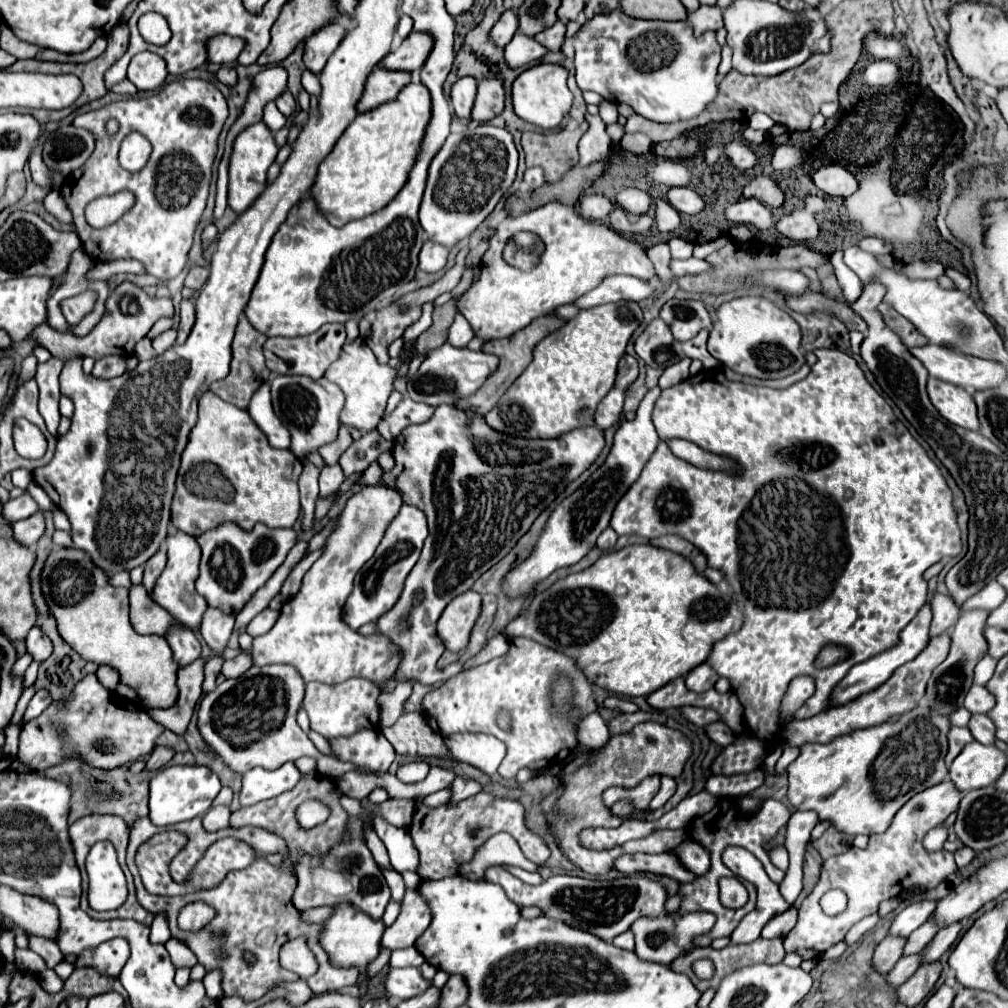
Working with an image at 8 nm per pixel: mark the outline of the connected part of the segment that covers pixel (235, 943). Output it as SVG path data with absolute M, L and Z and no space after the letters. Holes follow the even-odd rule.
M137 817L135 823L131 825L126 860L131 873L133 873L133 879L135 879L139 903L153 915L165 913L169 929L171 929L171 935L177 941L183 941L195 953L197 961L207 971L213 971L213 969L221 971L221 987L223 987L223 993L227 997L237 995L243 1001L255 1001L255 999L261 999L279 981L283 981L283 971L285 969L279 965L279 949L281 949L281 945L285 941L289 941L289 939L293 939L297 935L307 935L309 937L309 947L313 949L313 953L315 953L315 957L319 961L319 971L313 977L309 977L309 987L313 989L315 995L333 993L337 989L343 989L347 985L355 985L357 983L357 977L359 977L359 969L357 967L353 967L353 969L347 967L345 969L345 967L335 967L335 965L329 963L327 951L319 945L319 933L321 933L323 925L321 923L307 923L307 921L303 921L301 919L301 911L295 909L291 897L293 897L293 891L297 887L297 877L295 877L295 869L293 869L293 863L291 863L291 857L289 857L289 849L285 845L283 837L279 837L279 835L267 831L267 829L253 827L253 825L245 825L245 827L239 827L239 829L221 829L221 831L209 833L209 831L203 829L201 817L195 817L191 821L183 821L183 823L177 823L177 825L171 825L171 827L157 827L157 825L153 825L149 821L149 817ZM169 829L181 831L187 837L187 845L169 863L169 873L171 873L175 883L185 883L189 879L189 873L197 865L197 861L205 855L207 847L213 845L215 841L219 841L221 837L237 837L237 839L241 839L245 843L251 843L261 853L281 853L283 855L283 863L279 867L275 867L275 865L269 865L265 861L257 861L257 863L249 865L247 869L229 871L227 877L217 887L201 889L201 891L195 891L195 893L189 893L189 895L179 895L179 897L151 895L151 893L147 893L147 889L143 889L139 873L135 873L135 855L139 845L143 845L149 837L153 837L155 833L169 831ZM197 899L201 899L201 901L209 903L211 907L215 907L217 909L217 917L211 921L209 927L201 929L199 933L181 931L177 927L179 909L183 905L191 903L191 901L197 901ZM217 949L227 951L229 957L227 959L217 959L215 957ZM245 953L251 953L255 957L255 963L247 963L243 959Z

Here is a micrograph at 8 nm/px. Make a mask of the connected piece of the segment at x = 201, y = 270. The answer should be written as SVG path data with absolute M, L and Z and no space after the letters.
M201 265L191 267L191 271L187 273L187 279L185 279L185 287L189 287L189 289L201 289L205 285L207 277L209 277L209 269L207 267L201 267Z

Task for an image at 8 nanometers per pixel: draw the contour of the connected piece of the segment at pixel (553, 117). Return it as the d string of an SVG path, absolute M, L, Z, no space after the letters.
M541 63L541 65L529 67L527 71L523 71L513 83L515 113L521 119L525 119L541 129L559 127L563 115L571 109L571 101L573 101L573 93L567 87L567 75L569 75L569 71L565 67L551 65L551 63Z

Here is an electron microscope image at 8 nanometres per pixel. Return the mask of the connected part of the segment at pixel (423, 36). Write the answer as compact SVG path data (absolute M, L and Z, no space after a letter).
M409 33L403 43L393 49L387 57L383 57L383 69L389 71L419 71L427 61L427 53L431 53L431 35L427 33Z

